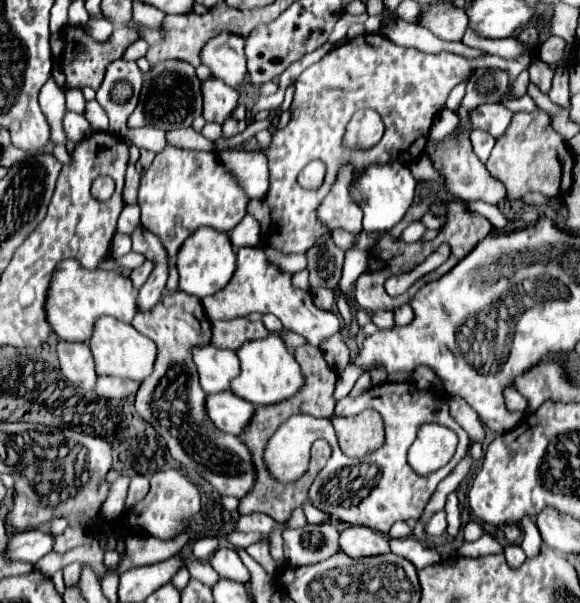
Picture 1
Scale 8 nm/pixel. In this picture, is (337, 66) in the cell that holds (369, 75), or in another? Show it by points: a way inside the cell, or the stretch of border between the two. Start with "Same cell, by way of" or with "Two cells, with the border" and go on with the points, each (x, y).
Same cell, by way of (354, 68)

